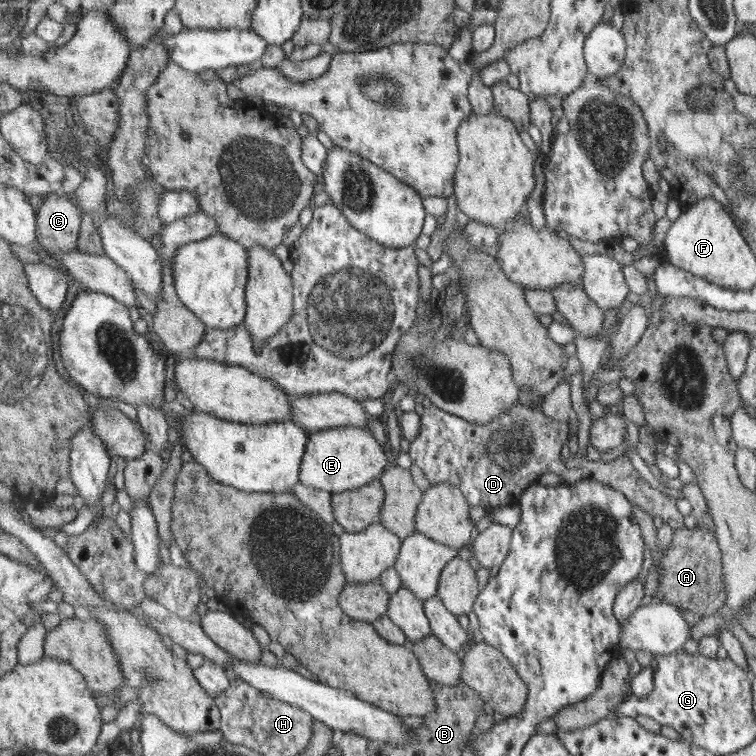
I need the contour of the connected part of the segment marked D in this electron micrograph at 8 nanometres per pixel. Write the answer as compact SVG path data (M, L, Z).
M517 402L516 406L505 410L499 418L489 424L469 422L456 414L432 405L424 409L421 420L421 432L412 442L410 457L414 464L422 469L429 484L451 483L460 487L468 499L470 506L513 506L519 505L522 494L533 485L545 472L554 472L567 483L583 480L583 472L579 468L567 468L559 458L563 446L569 438L569 421L559 422L548 418L541 410Z

